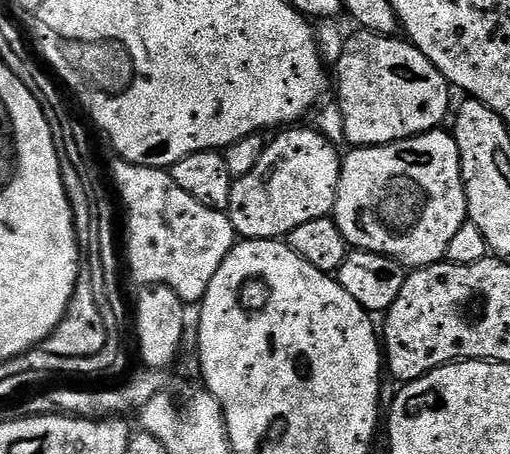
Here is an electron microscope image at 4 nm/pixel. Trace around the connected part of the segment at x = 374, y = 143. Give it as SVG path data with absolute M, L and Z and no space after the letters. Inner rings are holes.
M363 29L355 33L357 35L349 34L345 38L342 53L334 61L337 83L335 102L342 113L345 140L352 147L380 147L384 143L397 143L400 139L437 130L443 124L440 122L450 115L447 77L414 44L403 38L375 35Z

